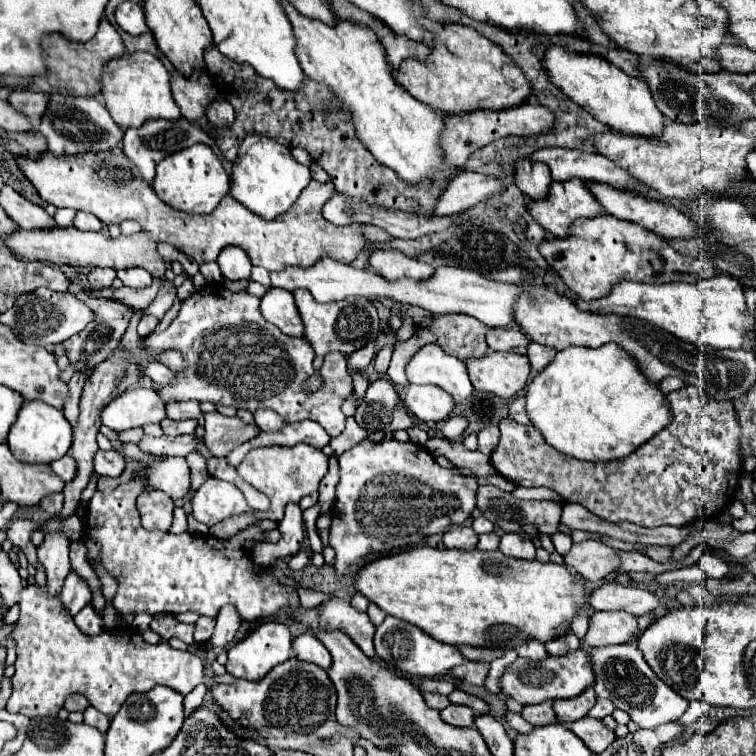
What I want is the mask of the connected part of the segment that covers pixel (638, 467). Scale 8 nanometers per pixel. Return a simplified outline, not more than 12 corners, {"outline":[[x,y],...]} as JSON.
{"outline":[[670,392],[624,460],[574,460],[510,418],[490,454],[606,522],[688,526],[726,508],[734,404]]}

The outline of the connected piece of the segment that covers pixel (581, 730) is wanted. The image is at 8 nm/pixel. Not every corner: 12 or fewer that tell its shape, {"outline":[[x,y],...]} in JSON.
{"outline":[[590,716],[568,726],[594,754],[614,742],[614,730]]}

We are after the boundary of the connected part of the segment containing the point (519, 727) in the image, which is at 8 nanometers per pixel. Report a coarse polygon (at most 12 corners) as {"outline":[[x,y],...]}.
{"outline":[[508,712],[506,720],[516,732],[534,730],[520,714]]}

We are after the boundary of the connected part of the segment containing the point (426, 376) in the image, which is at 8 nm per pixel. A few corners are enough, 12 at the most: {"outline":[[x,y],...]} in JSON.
{"outline":[[436,344],[406,366],[412,384],[434,384],[454,398],[454,414],[472,398],[466,366]]}

